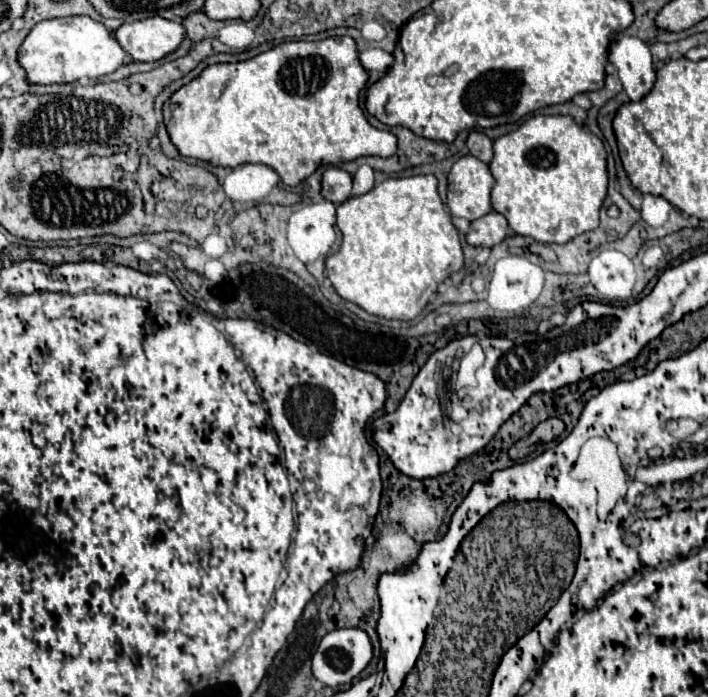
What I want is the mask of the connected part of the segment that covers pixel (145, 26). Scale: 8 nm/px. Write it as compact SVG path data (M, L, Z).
M146 18L124 24L116 30L116 40L132 60L154 62L174 52L186 36L182 22L166 18Z

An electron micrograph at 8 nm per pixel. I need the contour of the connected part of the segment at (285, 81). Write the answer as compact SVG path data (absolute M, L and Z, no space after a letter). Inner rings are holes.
M336 36L336 38L316 40L316 42L284 42L284 44L272 48L272 50L268 50L264 54L258 54L256 58L250 58L246 62L208 66L196 80L182 86L164 104L164 124L168 128L168 134L170 134L172 142L174 142L174 146L180 150L182 156L192 156L192 158L204 160L204 162L210 162L214 166L230 166L230 168L236 168L236 166L248 164L248 162L260 162L260 164L266 164L266 166L274 168L280 174L284 184L296 186L302 180L306 180L310 174L314 174L320 166L338 166L342 162L356 160L360 156L392 156L396 152L398 138L388 130L374 128L366 120L366 116L364 116L364 112L360 108L360 92L366 86L366 82L368 82L368 72L360 64L356 42L350 36Z

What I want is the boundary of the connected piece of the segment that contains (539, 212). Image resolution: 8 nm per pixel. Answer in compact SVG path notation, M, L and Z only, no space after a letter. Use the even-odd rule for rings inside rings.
M534 116L518 130L494 140L490 170L496 178L492 188L492 208L506 216L510 228L520 236L530 236L542 244L564 244L600 224L600 208L608 192L606 150L598 136L576 124L572 116Z

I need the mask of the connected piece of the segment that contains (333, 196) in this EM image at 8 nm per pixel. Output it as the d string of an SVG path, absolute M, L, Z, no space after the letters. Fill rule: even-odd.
M328 168L322 178L322 196L334 204L342 204L352 196L352 176L342 168Z

